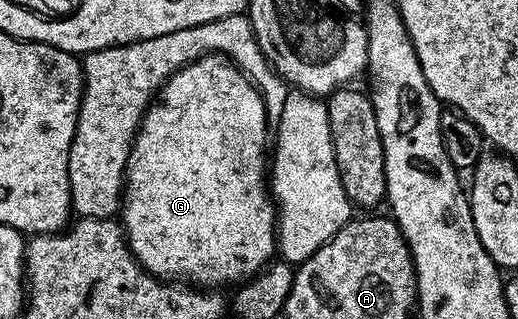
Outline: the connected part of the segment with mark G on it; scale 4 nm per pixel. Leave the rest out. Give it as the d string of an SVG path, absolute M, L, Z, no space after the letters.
M205 55L202 59L181 67L166 81L157 92L152 103L141 118L141 126L133 138L133 148L125 166L125 185L123 188L123 206L119 211L119 219L123 224L125 238L129 240L129 249L133 258L149 272L165 281L173 281L182 275L182 280L193 285L208 285L210 288L220 288L220 283L240 284L248 281L262 270L274 258L277 245L277 215L275 203L267 186L267 147L265 151L265 134L271 131L271 124L265 119L265 102L261 94L249 78L243 74L232 59L223 55Z

